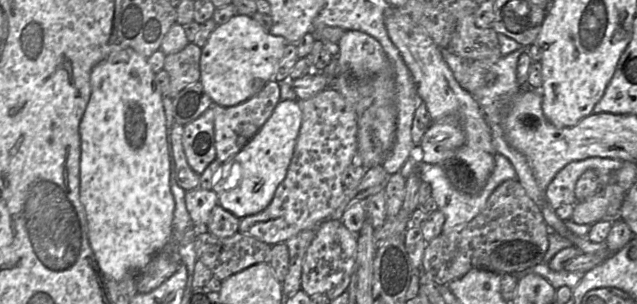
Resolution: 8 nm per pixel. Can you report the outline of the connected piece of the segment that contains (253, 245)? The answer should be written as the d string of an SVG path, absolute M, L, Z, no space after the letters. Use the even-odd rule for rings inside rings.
M198 228L195 239L197 260L210 269L213 277L220 281L258 263L269 263L271 259L270 245L244 233L237 232L231 237L217 238L206 228Z

